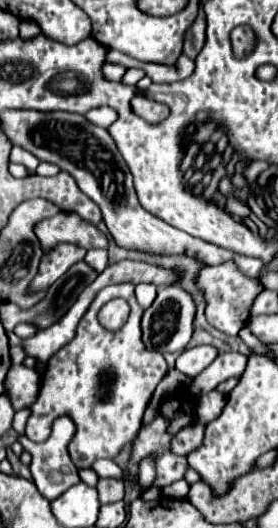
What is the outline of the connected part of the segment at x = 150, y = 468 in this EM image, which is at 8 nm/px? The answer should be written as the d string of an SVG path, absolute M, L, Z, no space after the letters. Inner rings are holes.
M150 456L148 460L140 462L140 478L138 478L140 492L144 492L146 488L150 488L152 480L154 480L154 462L152 462L152 456Z

